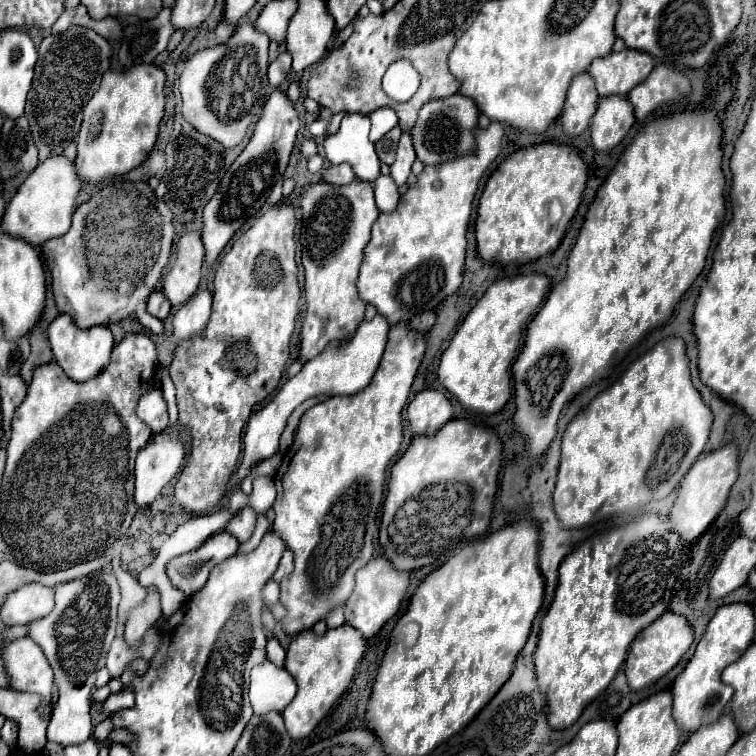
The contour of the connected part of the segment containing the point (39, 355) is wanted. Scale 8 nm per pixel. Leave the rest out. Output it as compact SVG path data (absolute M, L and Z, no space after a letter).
M37 325L33 331L31 331L29 341L31 341L31 355L29 355L29 359L25 361L25 365L21 367L21 377L23 377L23 381L25 381L27 385L31 383L31 377L33 377L35 367L39 367L39 365L43 365L43 363L53 361L49 341L47 341L47 339L41 335L39 325Z

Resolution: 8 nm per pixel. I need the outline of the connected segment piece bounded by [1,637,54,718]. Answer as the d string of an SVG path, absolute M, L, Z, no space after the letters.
M21 637L3 647L1 659L9 687L17 691L37 693L41 697L39 709L49 718L53 709L54 673L43 655L43 649L31 637Z

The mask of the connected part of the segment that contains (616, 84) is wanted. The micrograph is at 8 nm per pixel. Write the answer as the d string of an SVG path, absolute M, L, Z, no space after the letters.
M625 47L619 53L593 59L587 73L593 77L599 97L627 97L627 93L635 85L645 81L653 67L655 59L649 57L645 51Z

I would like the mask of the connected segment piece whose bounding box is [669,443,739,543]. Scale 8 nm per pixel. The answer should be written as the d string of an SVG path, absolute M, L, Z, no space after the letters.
M733 443L711 451L707 455L701 455L695 463L693 469L689 469L689 473L681 479L679 485L679 493L675 499L675 505L669 513L673 531L685 541L685 543L693 543L697 541L697 537L701 537L701 533L705 533L705 529L713 523L713 519L721 513L721 509L727 503L729 491L733 487L733 483L737 481L737 469L739 469L739 451Z

